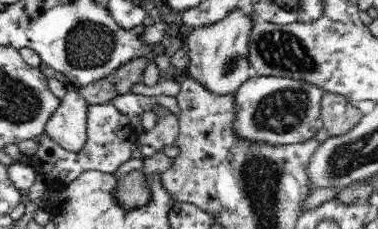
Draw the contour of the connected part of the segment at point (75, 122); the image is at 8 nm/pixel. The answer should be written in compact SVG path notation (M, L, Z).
M66 92L56 111L44 127L44 132L68 151L80 151L87 140L87 119L89 103L80 92Z

